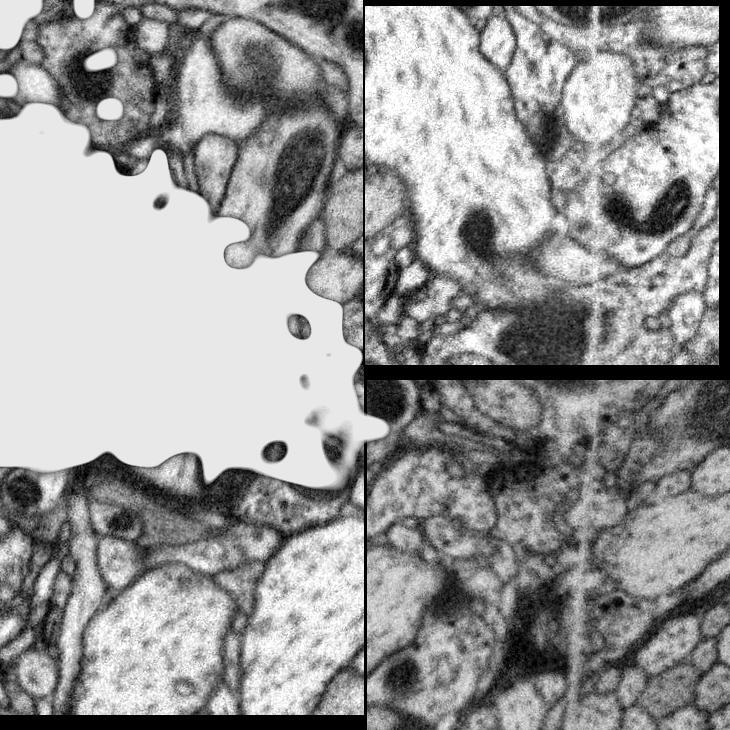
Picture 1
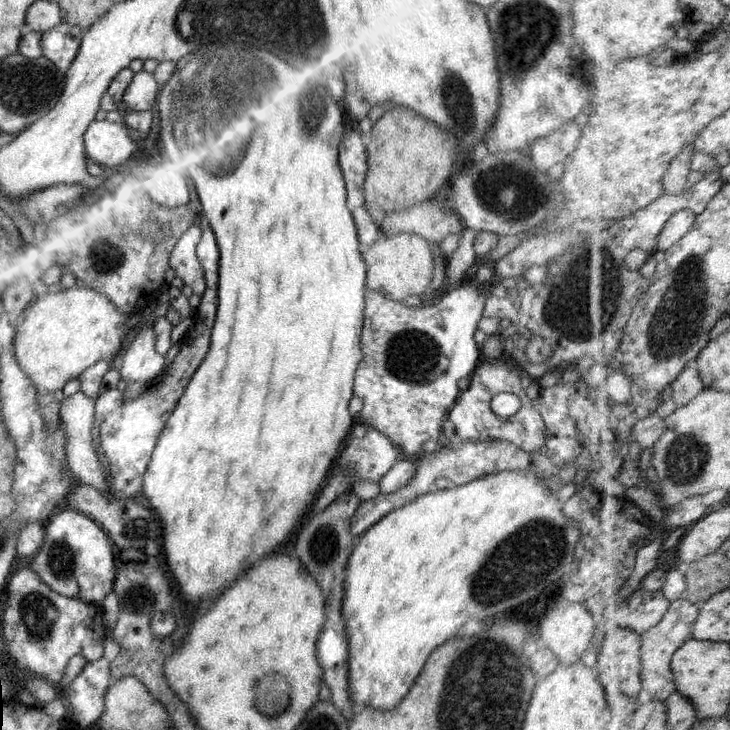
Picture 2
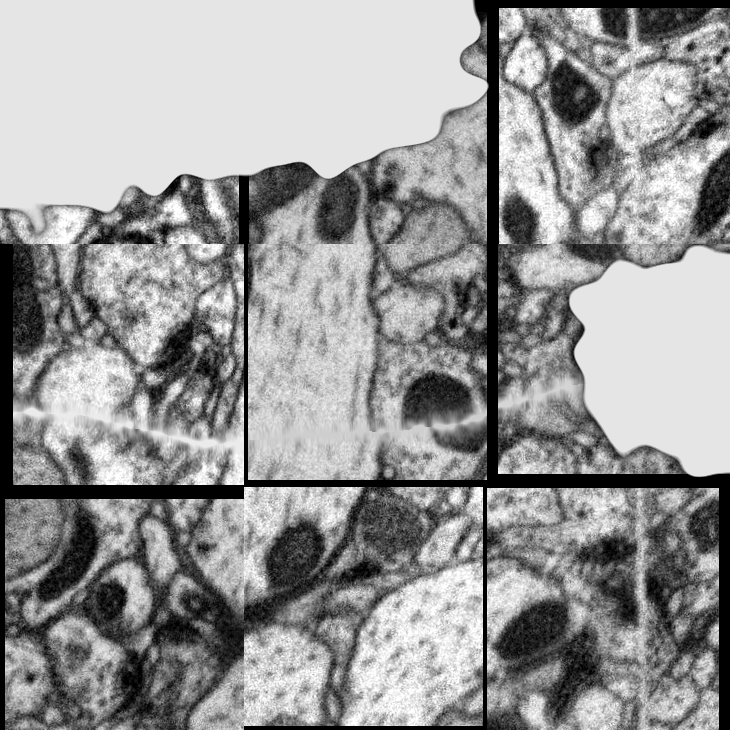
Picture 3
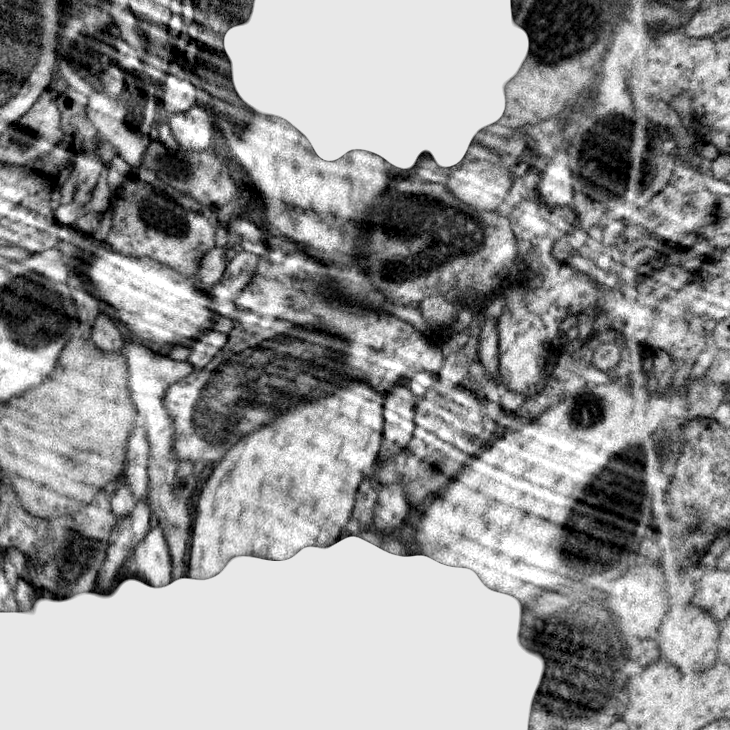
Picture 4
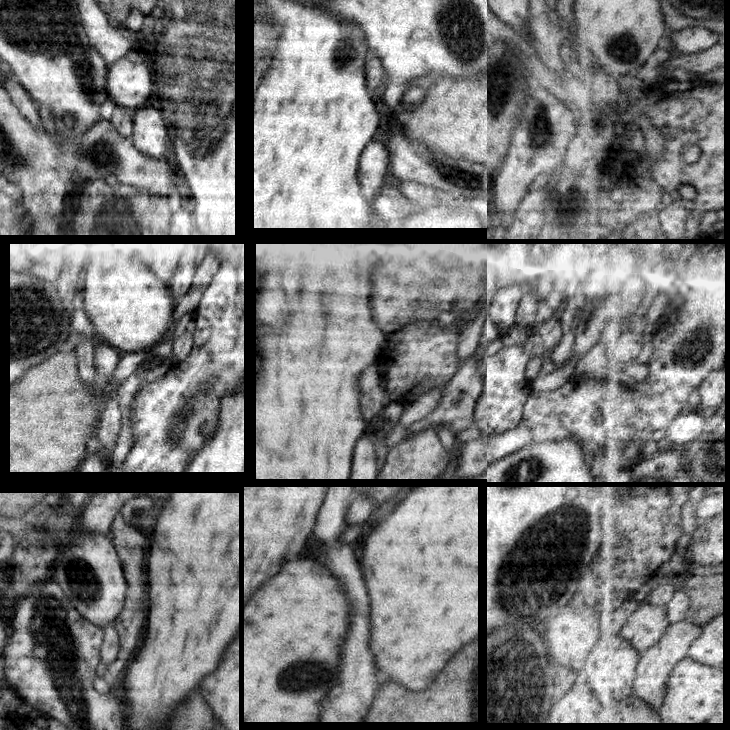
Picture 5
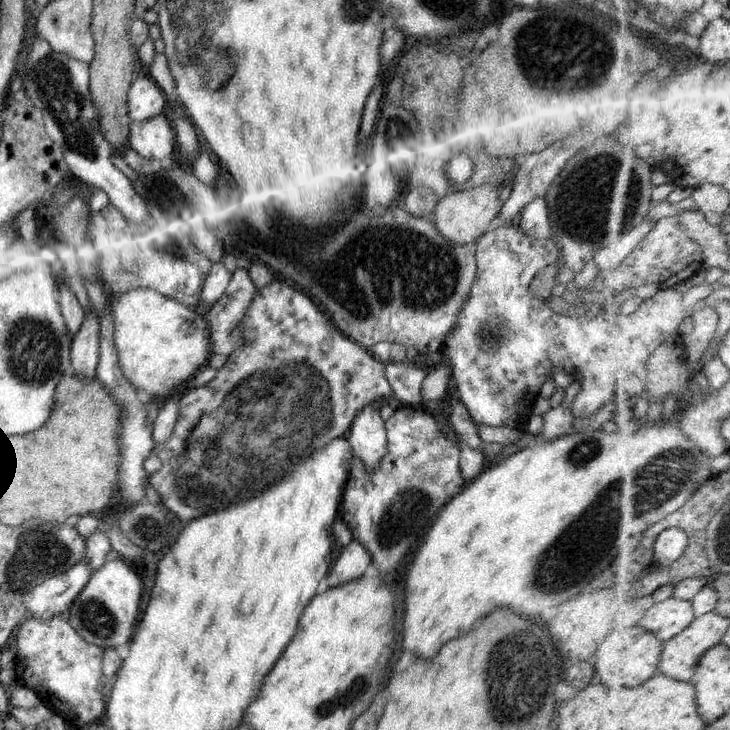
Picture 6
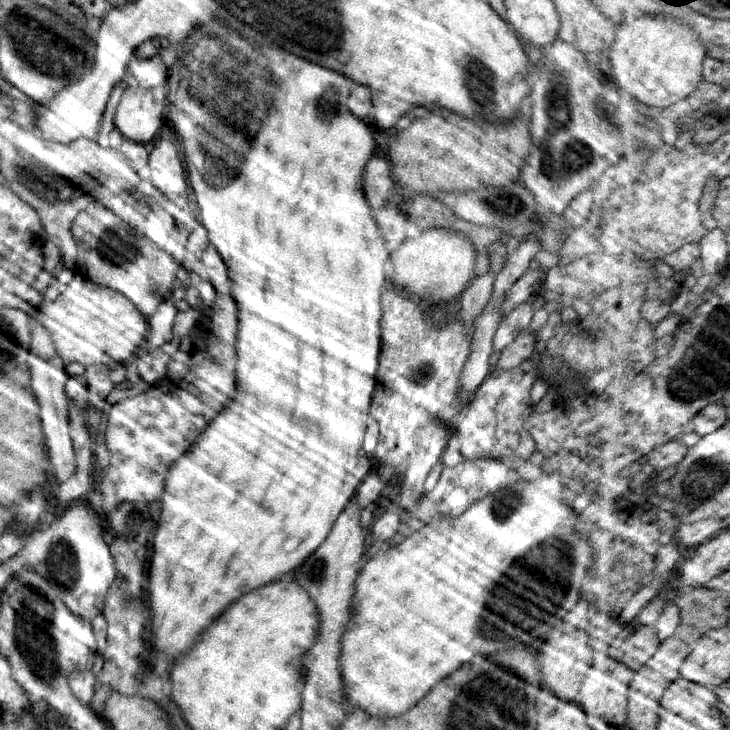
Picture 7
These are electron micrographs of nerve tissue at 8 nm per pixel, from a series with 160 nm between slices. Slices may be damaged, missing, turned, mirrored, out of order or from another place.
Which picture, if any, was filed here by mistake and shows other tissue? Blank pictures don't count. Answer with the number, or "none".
none

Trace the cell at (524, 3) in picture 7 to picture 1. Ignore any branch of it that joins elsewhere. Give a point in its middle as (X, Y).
(497, 44)

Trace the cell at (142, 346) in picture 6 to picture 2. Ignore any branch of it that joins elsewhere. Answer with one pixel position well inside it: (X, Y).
(60, 335)

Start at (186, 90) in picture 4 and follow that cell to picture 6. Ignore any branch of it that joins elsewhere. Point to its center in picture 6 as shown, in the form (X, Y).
(145, 101)

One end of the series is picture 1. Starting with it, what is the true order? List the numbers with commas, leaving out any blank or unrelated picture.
1, 3, 2, 7, 5, 4, 6

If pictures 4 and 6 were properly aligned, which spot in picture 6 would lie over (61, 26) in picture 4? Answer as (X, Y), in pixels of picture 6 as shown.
(8, 35)

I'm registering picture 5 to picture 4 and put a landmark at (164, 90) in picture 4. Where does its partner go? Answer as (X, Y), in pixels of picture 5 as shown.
(119, 80)

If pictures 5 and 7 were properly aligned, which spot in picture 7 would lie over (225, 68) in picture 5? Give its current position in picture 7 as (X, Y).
(231, 98)

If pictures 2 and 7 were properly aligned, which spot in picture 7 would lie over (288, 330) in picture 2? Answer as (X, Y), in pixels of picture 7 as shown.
(304, 355)

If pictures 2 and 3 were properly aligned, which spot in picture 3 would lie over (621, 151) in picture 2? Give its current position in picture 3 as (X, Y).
(655, 228)

